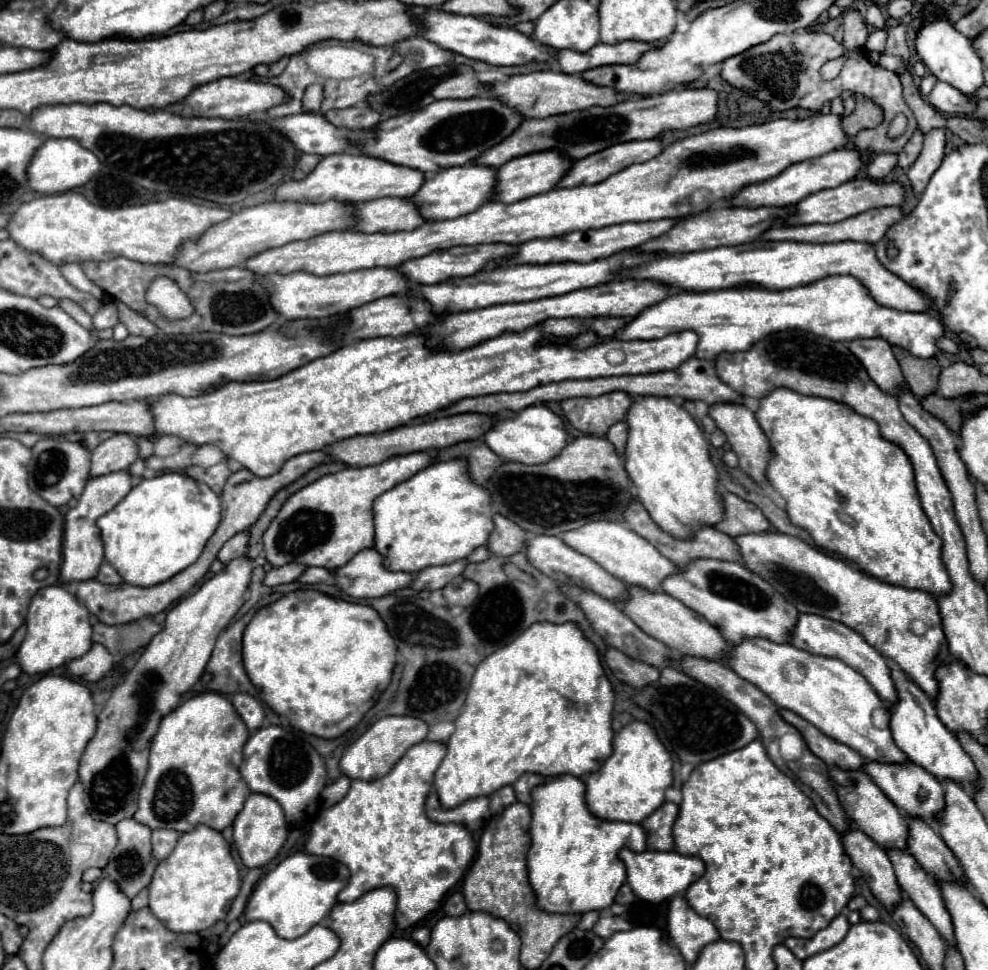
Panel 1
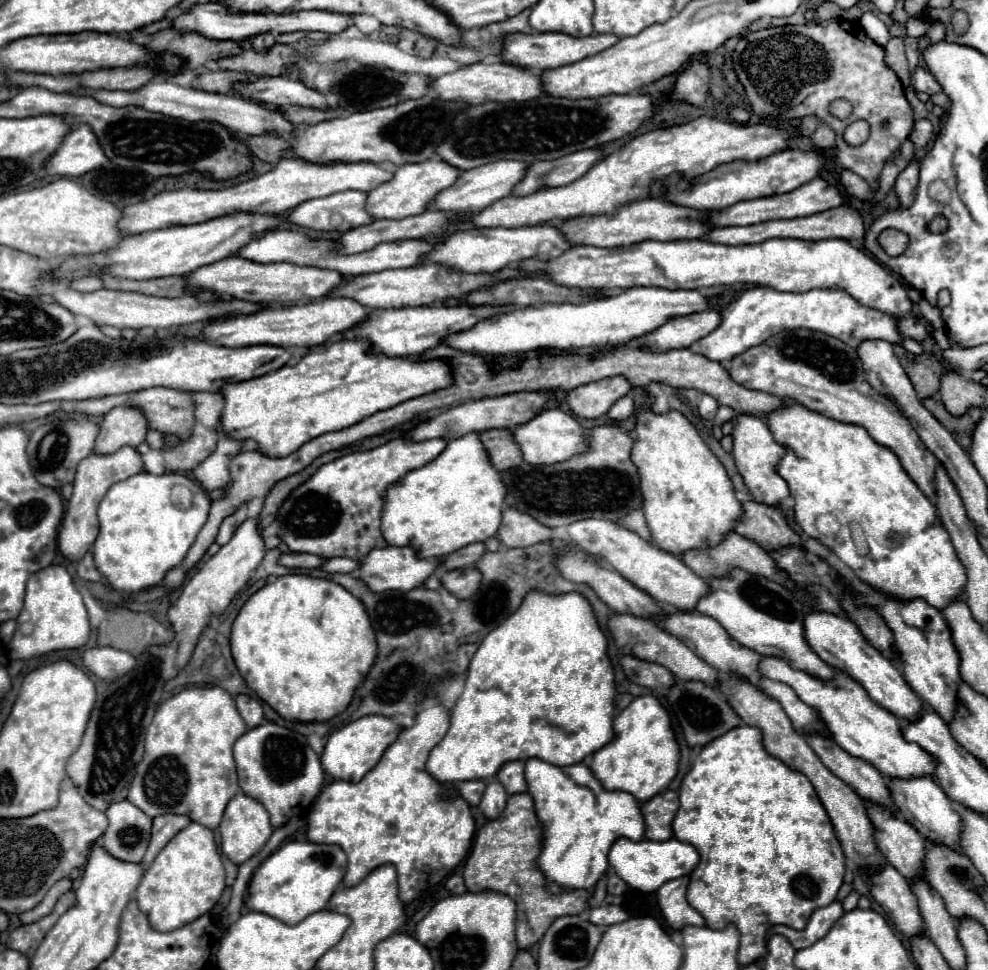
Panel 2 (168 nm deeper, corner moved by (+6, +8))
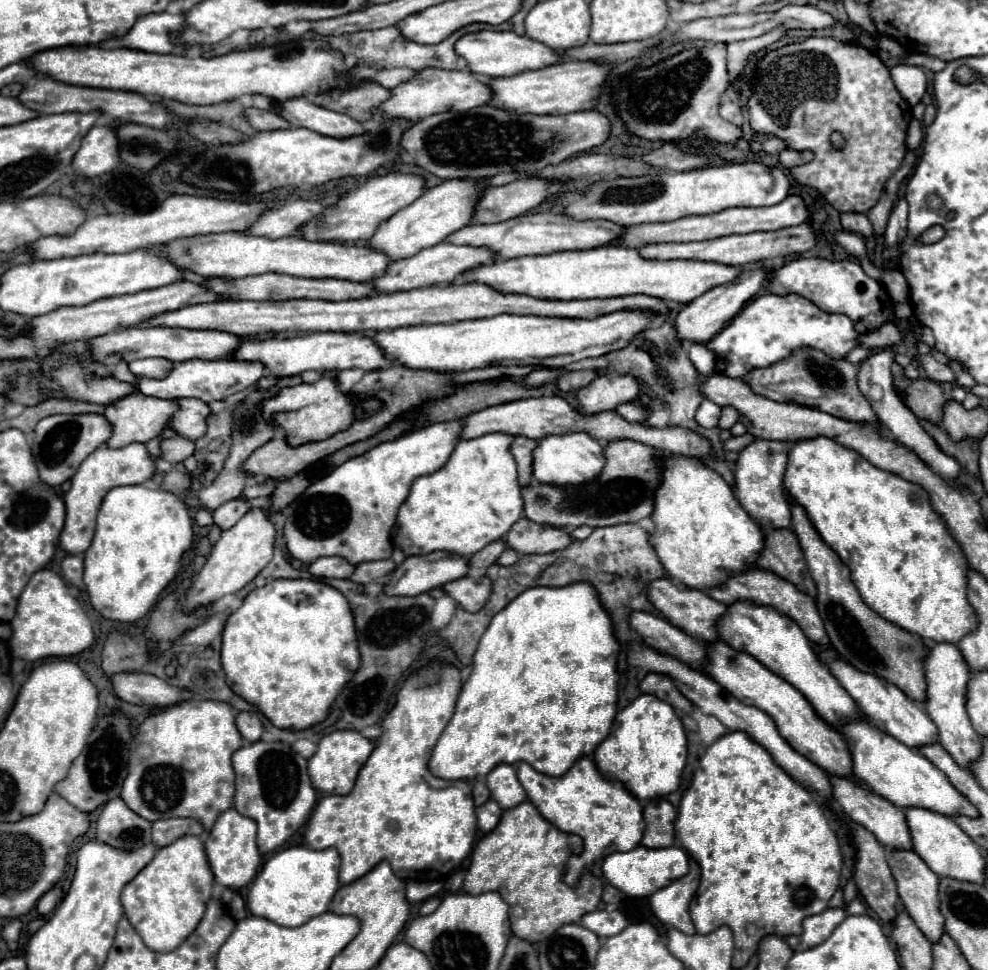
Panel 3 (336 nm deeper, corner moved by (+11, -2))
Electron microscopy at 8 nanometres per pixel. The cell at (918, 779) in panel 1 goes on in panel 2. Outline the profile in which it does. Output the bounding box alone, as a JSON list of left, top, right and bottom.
[892,777,962,849]

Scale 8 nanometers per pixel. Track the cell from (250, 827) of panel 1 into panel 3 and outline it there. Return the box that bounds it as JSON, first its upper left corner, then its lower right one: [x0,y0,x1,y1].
[205,807,261,889]

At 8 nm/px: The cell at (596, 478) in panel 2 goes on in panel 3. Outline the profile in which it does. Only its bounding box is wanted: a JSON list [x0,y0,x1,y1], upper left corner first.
[521,439,661,529]

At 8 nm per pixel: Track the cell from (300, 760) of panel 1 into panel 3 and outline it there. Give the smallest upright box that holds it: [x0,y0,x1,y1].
[233,741,317,855]

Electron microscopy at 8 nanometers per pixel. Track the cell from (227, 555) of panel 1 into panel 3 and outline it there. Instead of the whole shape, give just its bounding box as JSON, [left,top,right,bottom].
[213,499,251,531]

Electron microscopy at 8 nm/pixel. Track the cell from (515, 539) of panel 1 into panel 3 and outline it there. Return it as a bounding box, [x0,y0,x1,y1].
[503,519,571,555]

